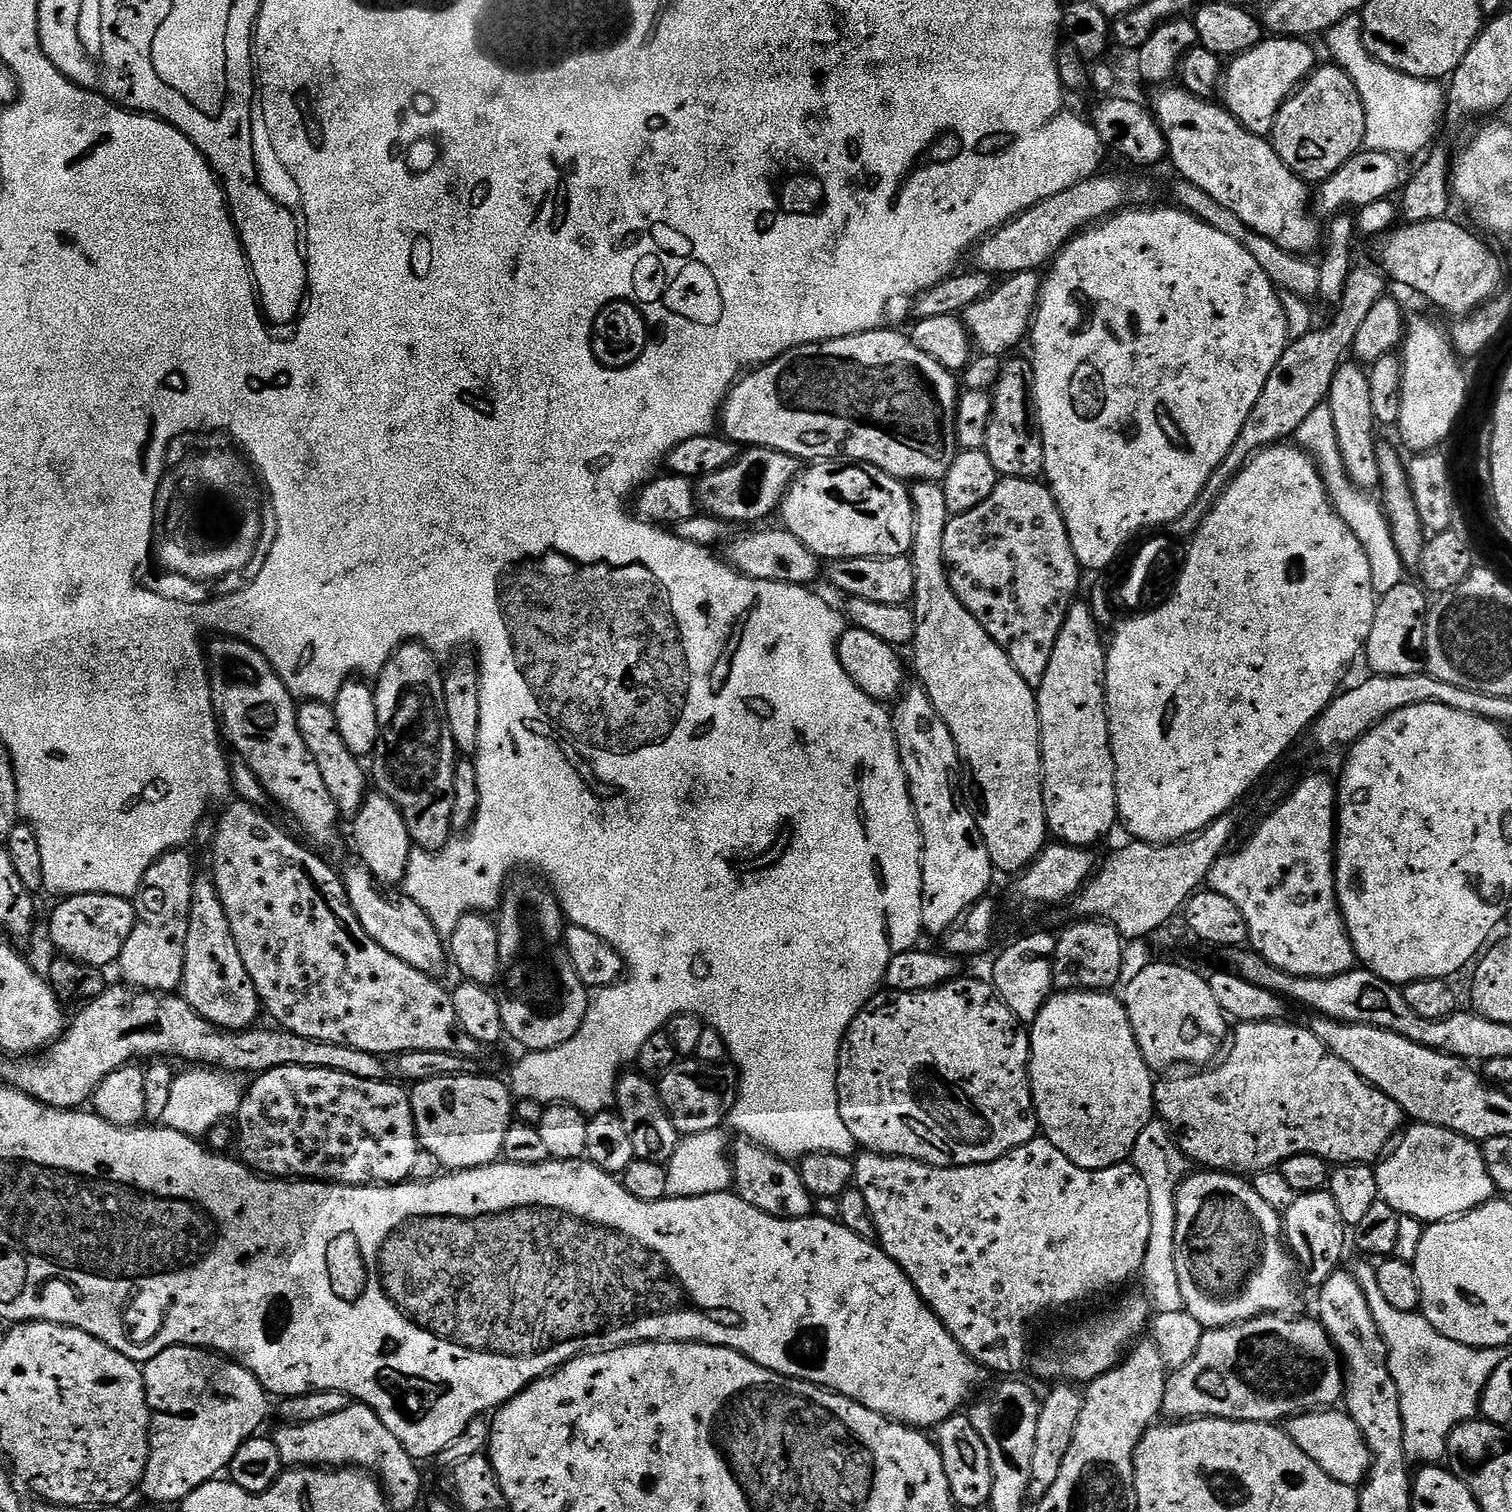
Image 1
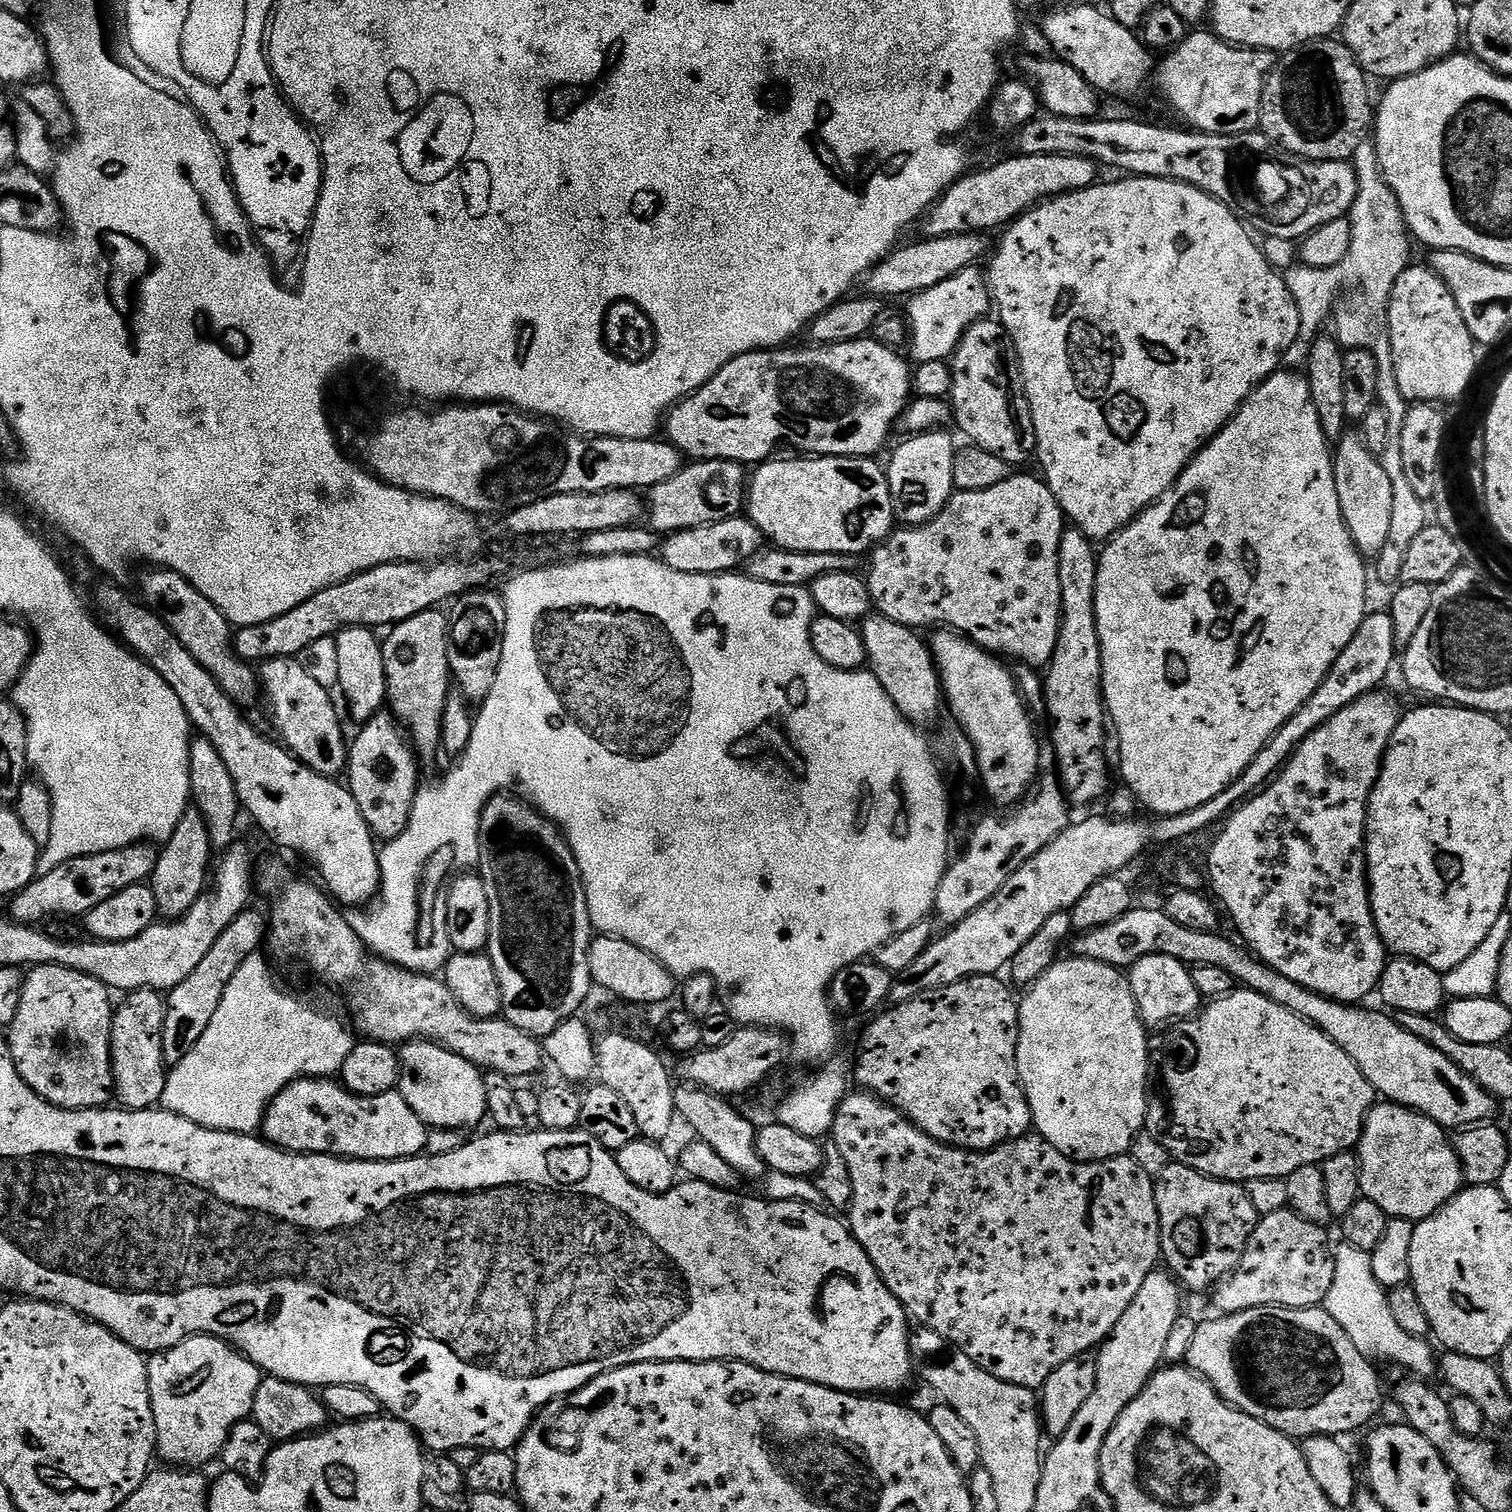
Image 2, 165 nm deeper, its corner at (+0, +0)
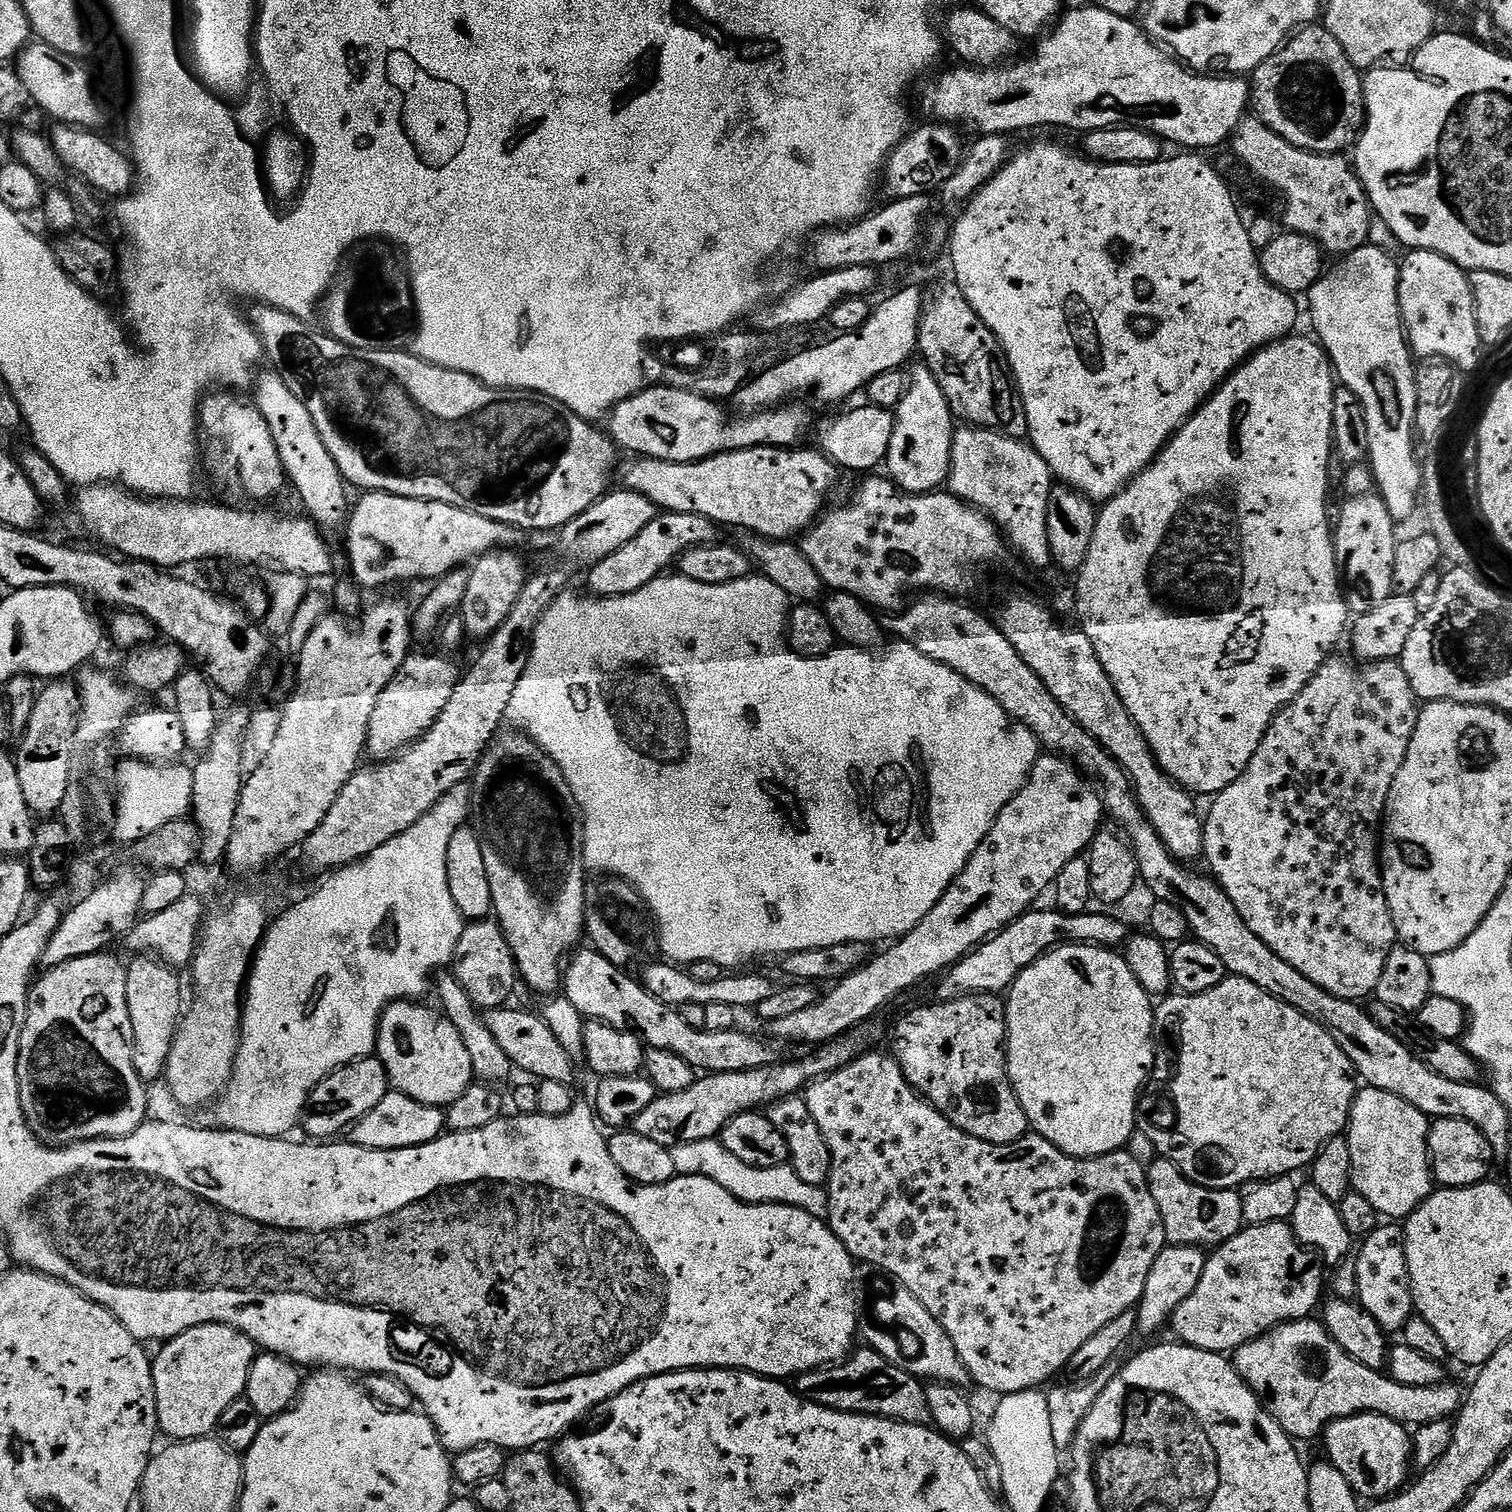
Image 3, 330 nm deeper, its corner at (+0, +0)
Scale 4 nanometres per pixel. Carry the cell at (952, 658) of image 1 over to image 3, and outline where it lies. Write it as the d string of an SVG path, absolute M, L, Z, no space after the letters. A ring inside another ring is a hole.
M927 366L910 372L908 388L894 409L896 425L890 438L887 475L903 492L934 492L945 487L952 461L954 417L952 408Z

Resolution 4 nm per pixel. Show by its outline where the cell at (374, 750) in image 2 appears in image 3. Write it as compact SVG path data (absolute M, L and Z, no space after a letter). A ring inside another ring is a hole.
M413 651L406 662L402 662L398 674L390 678L386 690L378 694L374 714L370 714L366 749L373 761L391 760L403 748L420 740L426 730L434 726L438 714L446 710L446 702L450 702L450 694L454 694L454 686L460 680L462 672L461 669L456 669L455 659L432 652Z

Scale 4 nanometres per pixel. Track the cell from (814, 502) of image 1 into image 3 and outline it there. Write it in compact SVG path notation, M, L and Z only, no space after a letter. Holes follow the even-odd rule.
M765 446L763 448L739 448L737 452L717 452L714 456L708 456L704 460L698 462L690 462L689 464L675 464L674 462L666 462L665 460L650 460L647 458L632 458L629 464L621 463L618 468L618 476L624 479L623 487L630 492L637 492L646 498L650 498L650 502L656 504L657 509L665 512L685 512L686 514L702 514L706 518L710 518L716 525L724 526L724 524L733 524L734 527L749 528L752 534L765 540L787 540L799 537L808 531L813 524L816 523L818 517L825 511L826 503L824 499L828 496L828 491L836 484L836 475L838 469L823 452L813 450L813 452L796 452L800 450L784 450L781 451L776 446Z

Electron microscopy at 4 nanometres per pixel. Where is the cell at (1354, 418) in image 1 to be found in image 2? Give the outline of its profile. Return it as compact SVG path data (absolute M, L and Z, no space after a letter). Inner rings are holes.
M1345 434L1334 448L1334 482L1338 490L1338 506L1342 506L1342 518L1354 538L1356 548L1365 558L1376 558L1389 537L1393 517L1394 491L1390 477L1381 461L1365 446L1356 434Z

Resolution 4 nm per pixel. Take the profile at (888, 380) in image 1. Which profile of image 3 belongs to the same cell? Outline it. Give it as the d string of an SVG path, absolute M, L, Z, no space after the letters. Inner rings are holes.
M645 387L612 409L606 420L606 432L617 449L629 448L632 454L640 458L689 464L714 456L717 452L737 452L739 448L796 446L812 424L811 414L800 402L769 408L767 412L740 414L735 417L737 420L731 420L724 413L723 403L690 390L663 387Z

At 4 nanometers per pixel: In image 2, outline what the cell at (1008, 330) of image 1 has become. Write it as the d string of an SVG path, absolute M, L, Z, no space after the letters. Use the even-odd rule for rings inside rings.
M976 266L954 274L954 278L946 278L946 282L938 282L938 286L930 286L930 290L917 292L907 304L906 323L910 339L906 348L912 351L911 359L917 365L947 361L956 352L966 330L985 319L994 308L988 277Z

